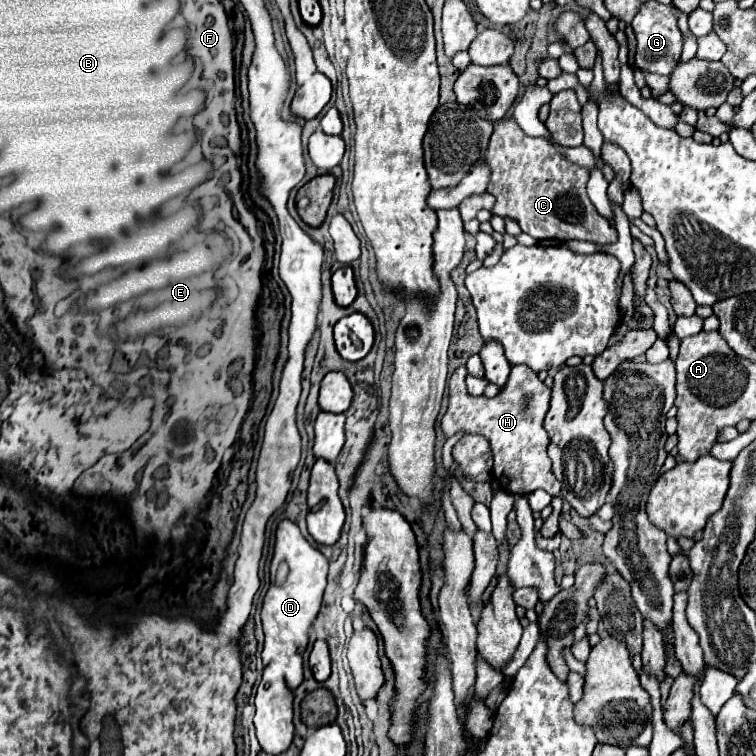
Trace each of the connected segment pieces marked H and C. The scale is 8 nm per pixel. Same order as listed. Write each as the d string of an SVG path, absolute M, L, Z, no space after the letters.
M516 365L510 371L510 377L508 377L506 387L496 397L492 397L492 399L482 397L482 395L480 397L472 397L466 391L464 375L466 375L466 367L460 367L460 369L454 371L454 375L448 381L448 385L450 385L450 405L448 405L446 415L442 417L442 429L444 429L446 437L456 435L458 431L478 433L478 435L486 437L488 439L488 445L490 445L490 451L492 451L492 459L494 459L492 477L498 481L500 489L504 489L504 491L508 491L512 495L530 495L536 489L544 489L552 497L558 497L560 495L560 483L556 481L556 477L554 477L554 473L550 469L550 457L546 453L548 443L550 443L550 437L548 437L548 433L542 427L544 425L544 415L548 411L550 387L546 387L538 379L536 371L528 369L526 365Z
M510 117L494 125L486 165L490 167L486 191L496 197L492 215L514 219L524 233L536 239L584 239L598 245L616 241L616 229L594 209L586 195L590 171L568 161L546 139L528 137Z

